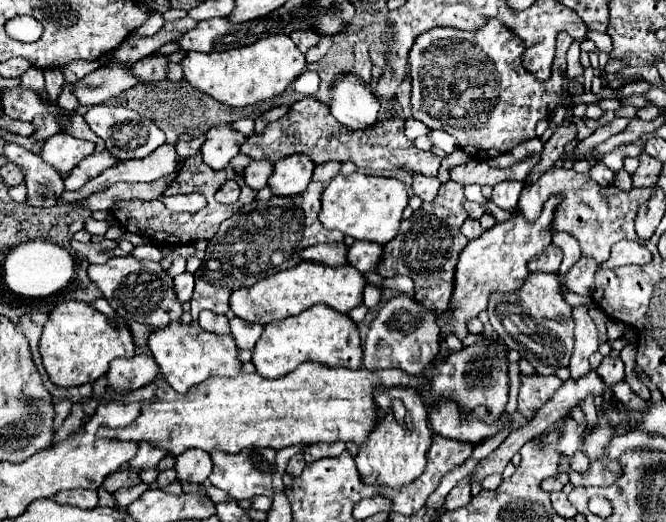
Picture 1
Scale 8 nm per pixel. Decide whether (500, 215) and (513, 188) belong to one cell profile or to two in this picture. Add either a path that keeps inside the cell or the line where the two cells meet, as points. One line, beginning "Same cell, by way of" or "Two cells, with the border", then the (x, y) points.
Two cells, with the border (490, 198), (491, 201), (493, 201), (493, 203), (495, 203), (495, 205), (499, 206), (501, 209), (505, 211), (514, 212)

